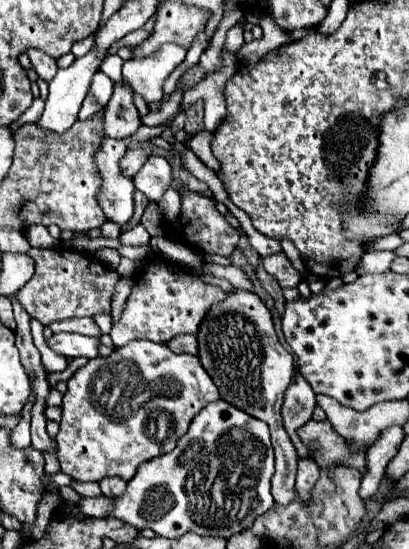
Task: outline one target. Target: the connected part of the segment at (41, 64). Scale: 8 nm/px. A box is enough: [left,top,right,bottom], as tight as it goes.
[27,49,57,81]

